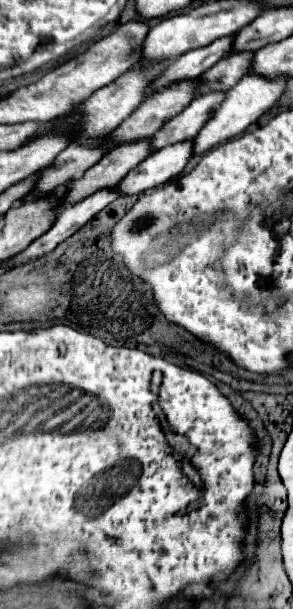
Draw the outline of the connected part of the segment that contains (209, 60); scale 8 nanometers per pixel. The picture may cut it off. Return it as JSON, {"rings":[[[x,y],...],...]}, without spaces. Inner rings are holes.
{"rings":[[[222,36],[218,40],[214,40],[208,46],[190,50],[182,56],[178,56],[178,60],[172,60],[164,72],[156,78],[156,82],[152,84],[152,88],[148,90],[148,94],[152,94],[158,88],[164,88],[172,82],[184,80],[184,78],[196,78],[202,76],[202,72],[206,72],[206,68],[212,68],[218,60],[226,58],[226,48],[230,48],[230,40],[234,36]]]}

